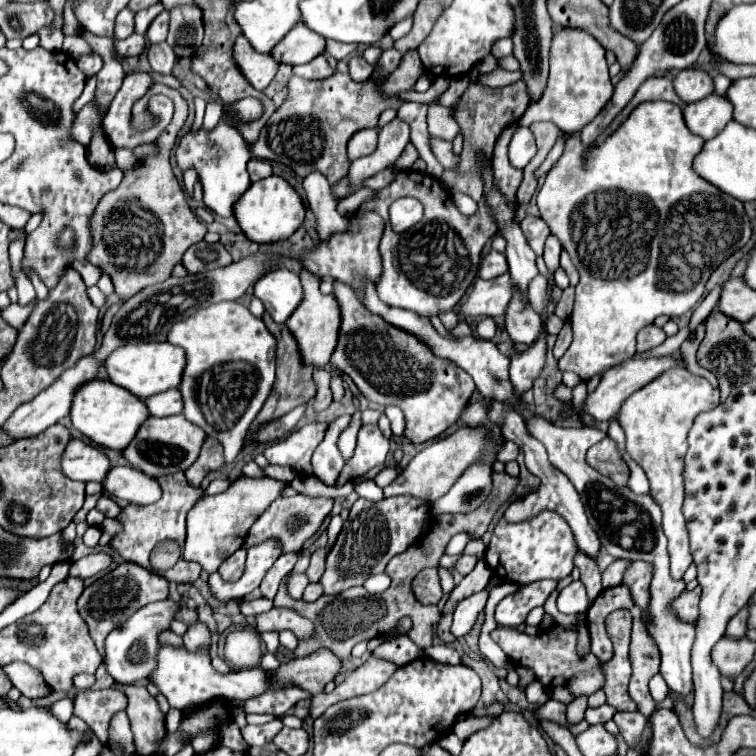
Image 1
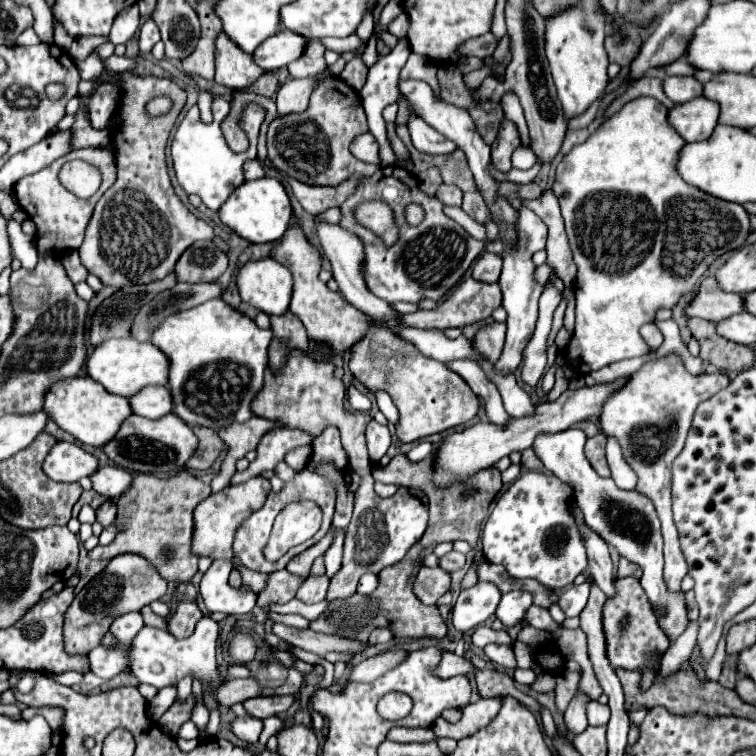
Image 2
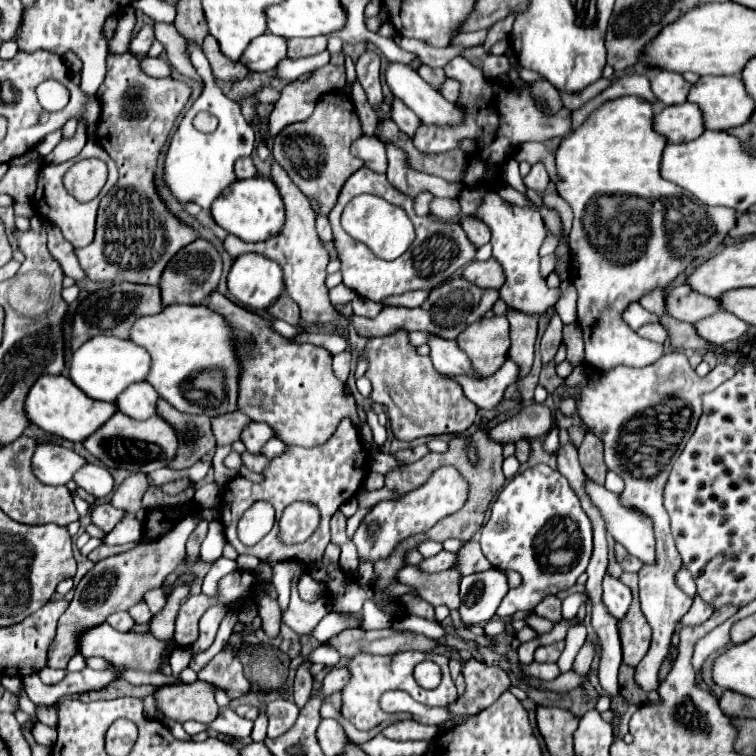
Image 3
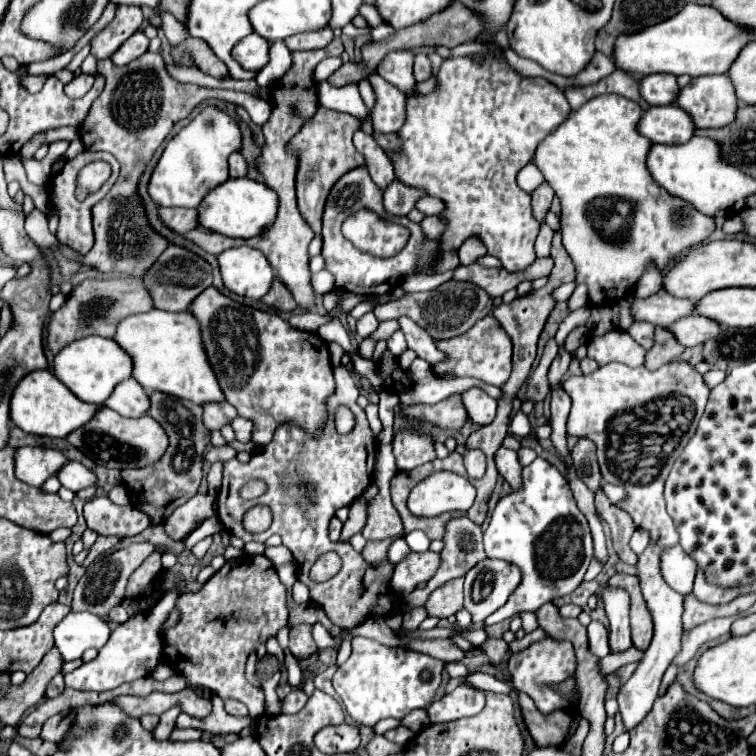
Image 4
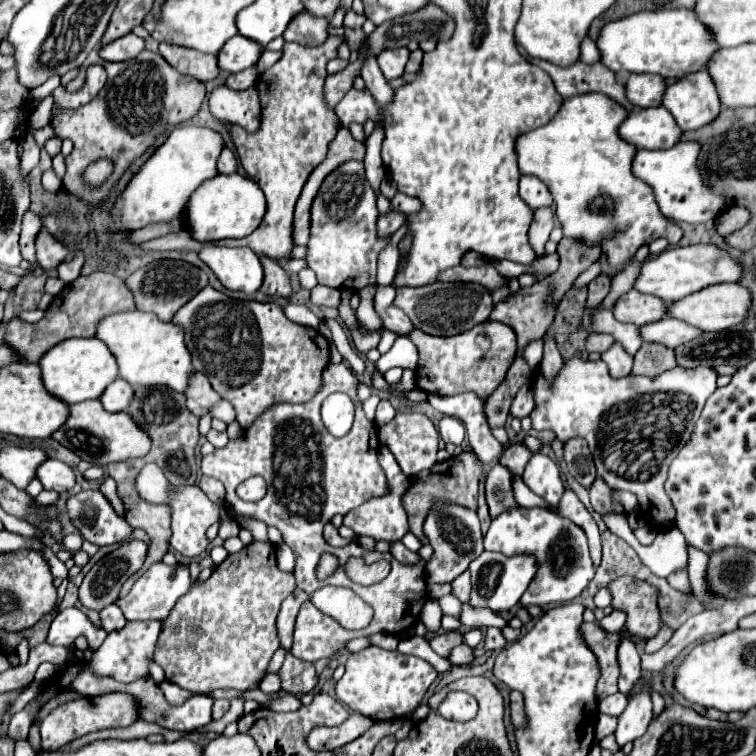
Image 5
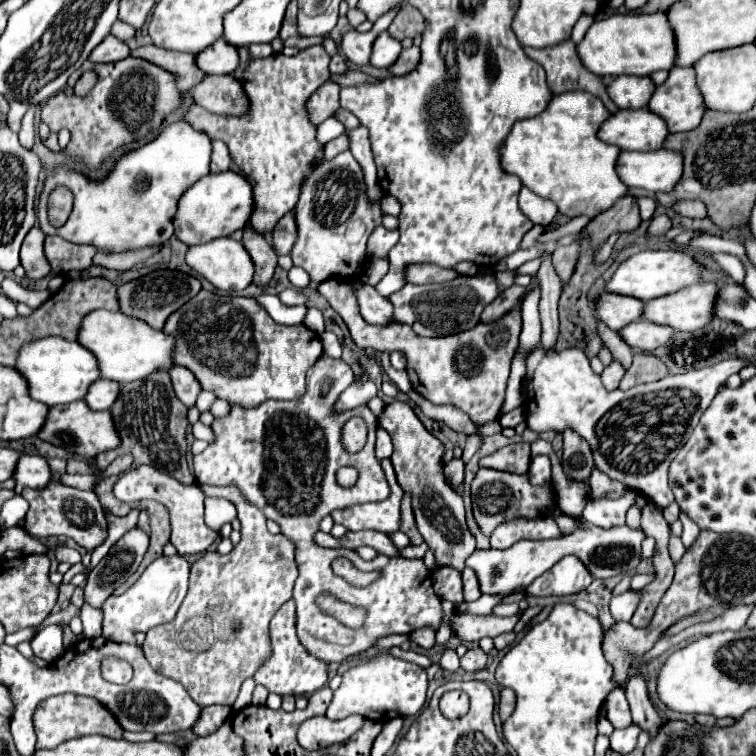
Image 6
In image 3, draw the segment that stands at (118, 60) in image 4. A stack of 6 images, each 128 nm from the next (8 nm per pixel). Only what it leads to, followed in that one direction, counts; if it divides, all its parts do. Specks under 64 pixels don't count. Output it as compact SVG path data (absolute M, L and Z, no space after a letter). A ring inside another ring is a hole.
M144 24L142 30L136 34L136 38L130 42L130 52L144 56L148 54L152 42L154 42L154 24Z

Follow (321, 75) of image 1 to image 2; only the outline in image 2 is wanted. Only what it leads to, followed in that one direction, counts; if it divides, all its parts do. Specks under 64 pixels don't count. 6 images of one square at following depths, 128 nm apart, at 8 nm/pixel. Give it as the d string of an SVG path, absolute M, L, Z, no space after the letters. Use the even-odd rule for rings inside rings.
M308 40L308 48L304 50L304 56L300 60L294 60L288 64L290 76L292 78L314 78L326 72L326 62L324 62L324 46L318 40Z

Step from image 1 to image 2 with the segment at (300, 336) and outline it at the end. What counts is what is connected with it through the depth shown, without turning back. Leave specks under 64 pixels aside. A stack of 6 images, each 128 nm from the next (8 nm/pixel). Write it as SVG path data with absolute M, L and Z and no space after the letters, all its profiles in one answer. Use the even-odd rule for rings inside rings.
M290 228L276 250L272 252L272 258L284 264L292 276L294 276L294 292L290 302L290 312L300 318L304 324L308 338L314 344L322 344L332 350L332 354L342 354L346 348L354 344L354 340L360 338L360 332L364 332L364 324L372 320L370 316L364 316L364 312L356 310L348 300L342 298L340 292L332 292L324 282L318 280L320 272L320 254L318 250L308 242L304 232L300 228Z

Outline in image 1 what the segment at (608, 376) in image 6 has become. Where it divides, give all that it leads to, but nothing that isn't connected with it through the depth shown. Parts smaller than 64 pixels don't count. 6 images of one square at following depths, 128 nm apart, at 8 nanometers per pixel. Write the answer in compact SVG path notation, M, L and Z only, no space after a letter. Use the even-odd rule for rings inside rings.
M658 100L634 108L614 136L588 152L588 166L582 162L584 146L578 134L566 138L562 156L536 194L540 216L560 236L562 248L580 272L570 315L574 340L558 360L560 372L574 372L582 380L590 380L632 358L638 330L652 324L660 314L682 316L692 310L702 298L712 272L736 248L742 250L748 244L752 226L744 204L694 172L694 158L702 148L704 140L688 130L682 108Z

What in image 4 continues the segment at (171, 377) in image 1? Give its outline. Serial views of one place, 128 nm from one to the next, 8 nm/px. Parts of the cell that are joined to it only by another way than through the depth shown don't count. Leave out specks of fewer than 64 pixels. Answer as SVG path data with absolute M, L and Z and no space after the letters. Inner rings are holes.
M88 336L84 340L76 340L68 344L54 358L54 374L82 400L90 404L104 404L112 390L120 384L120 380L128 380L132 376L132 356L124 352L116 340L102 336Z

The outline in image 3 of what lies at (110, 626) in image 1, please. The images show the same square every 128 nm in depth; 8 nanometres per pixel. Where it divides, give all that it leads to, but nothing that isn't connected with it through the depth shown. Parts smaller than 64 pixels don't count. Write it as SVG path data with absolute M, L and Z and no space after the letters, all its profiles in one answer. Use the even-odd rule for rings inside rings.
M188 516L180 524L176 524L172 532L168 532L162 538L158 538L150 544L140 544L124 554L110 556L106 560L96 562L94 568L76 586L74 598L72 598L68 610L58 620L58 634L48 650L48 668L66 668L68 660L74 654L78 654L80 636L86 630L106 622L106 618L114 612L130 610L132 606L136 606L144 600L146 592L160 588L164 584L166 576L182 564L182 560L186 556L184 544L186 544L190 532L194 530L194 526L196 526L196 518Z

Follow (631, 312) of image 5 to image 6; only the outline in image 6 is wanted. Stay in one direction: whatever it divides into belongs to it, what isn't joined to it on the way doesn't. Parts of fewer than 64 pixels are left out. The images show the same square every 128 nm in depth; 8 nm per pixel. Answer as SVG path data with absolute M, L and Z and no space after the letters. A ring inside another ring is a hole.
M606 292L596 302L596 314L612 330L622 330L624 326L636 322L644 314L644 302L632 296L620 296Z

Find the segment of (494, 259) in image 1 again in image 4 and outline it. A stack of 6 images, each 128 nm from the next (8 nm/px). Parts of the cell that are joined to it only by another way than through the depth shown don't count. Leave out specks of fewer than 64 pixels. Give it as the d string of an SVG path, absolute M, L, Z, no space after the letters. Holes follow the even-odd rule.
M480 264L460 266L454 272L454 280L466 280L484 288L492 298L512 290L512 272L504 268L484 268Z

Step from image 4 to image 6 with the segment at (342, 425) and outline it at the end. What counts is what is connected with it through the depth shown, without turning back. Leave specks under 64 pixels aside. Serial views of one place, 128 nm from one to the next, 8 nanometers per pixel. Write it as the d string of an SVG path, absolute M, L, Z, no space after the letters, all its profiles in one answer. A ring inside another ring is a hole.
M368 380L364 386L348 386L336 400L334 404L334 412L346 412L346 410L354 410L358 406L366 406L372 398L378 396L378 388L374 386L372 380Z

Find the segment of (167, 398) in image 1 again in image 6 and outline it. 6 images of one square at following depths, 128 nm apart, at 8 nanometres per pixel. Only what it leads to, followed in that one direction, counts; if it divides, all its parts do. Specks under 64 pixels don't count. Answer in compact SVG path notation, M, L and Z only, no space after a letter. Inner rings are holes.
M96 380L92 388L88 390L86 402L92 410L110 410L116 398L120 396L120 384L114 380Z

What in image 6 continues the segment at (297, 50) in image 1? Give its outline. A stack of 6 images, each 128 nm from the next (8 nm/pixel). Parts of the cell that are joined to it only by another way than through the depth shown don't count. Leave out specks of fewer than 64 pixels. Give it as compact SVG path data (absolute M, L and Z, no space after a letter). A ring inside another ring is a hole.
M220 38L216 44L212 44L212 48L206 48L196 56L196 64L200 64L206 74L234 74L240 66L240 54L236 46Z

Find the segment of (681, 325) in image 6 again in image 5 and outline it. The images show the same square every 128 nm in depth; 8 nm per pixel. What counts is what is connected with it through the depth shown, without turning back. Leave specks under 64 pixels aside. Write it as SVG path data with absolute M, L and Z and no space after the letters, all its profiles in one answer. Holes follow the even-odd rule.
M714 284L712 288L704 288L692 296L686 296L684 300L668 304L668 314L710 332L710 330L724 330L744 322L748 318L750 308L752 308L752 294L748 288L740 284Z

